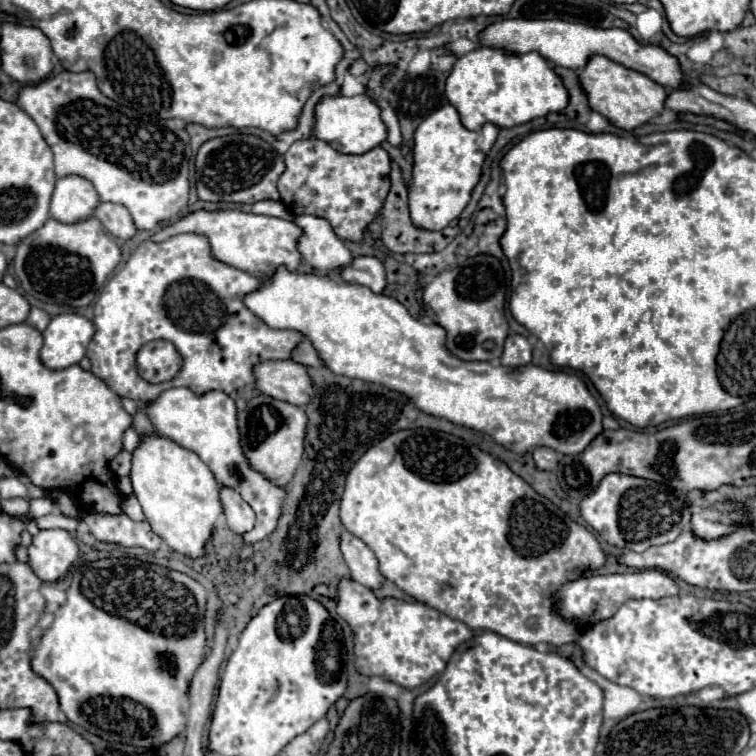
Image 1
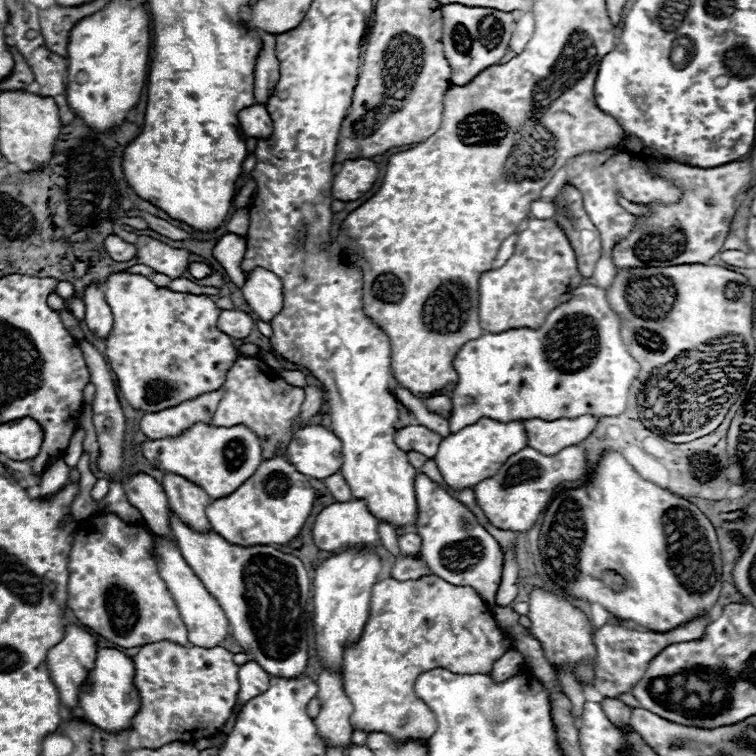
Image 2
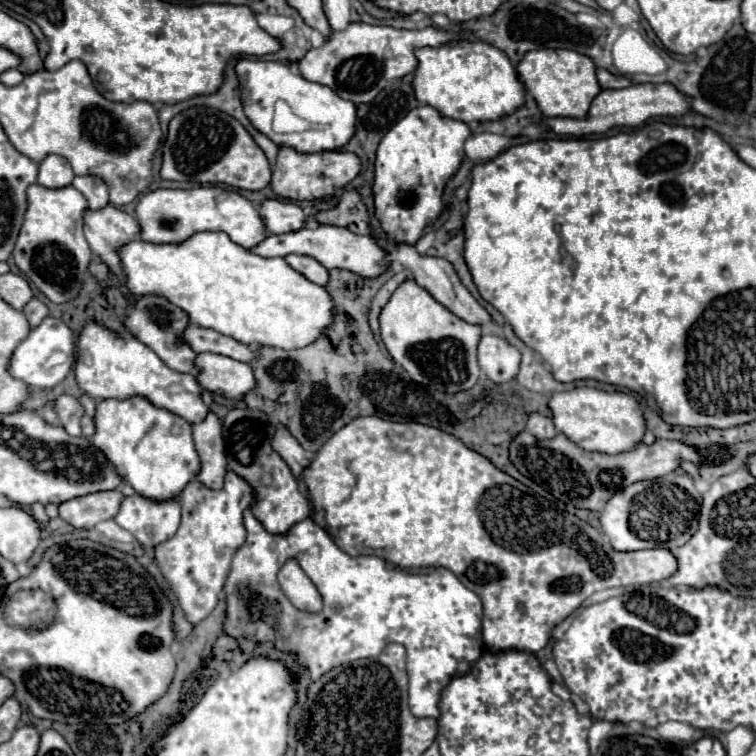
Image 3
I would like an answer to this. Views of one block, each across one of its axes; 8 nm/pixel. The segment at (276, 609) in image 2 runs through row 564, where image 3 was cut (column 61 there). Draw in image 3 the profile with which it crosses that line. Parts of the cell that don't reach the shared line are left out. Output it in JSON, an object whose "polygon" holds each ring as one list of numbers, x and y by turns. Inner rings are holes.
{"polygon":[[34,184,28,190,28,204,30,206,12,252,14,262,28,282,32,282,48,300,56,304,70,302,78,298,92,260,82,220,88,210,88,202,72,186,66,186,66,190,46,190,44,186]]}

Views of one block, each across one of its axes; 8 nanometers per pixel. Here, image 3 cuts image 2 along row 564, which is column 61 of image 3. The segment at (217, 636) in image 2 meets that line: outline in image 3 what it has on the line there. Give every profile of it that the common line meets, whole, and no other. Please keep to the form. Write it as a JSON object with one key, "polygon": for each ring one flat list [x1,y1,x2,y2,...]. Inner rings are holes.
{"polygon":[[48,156,44,162,40,162,38,172,38,184,44,188,64,188,70,186,74,180,72,166,62,156]]}

